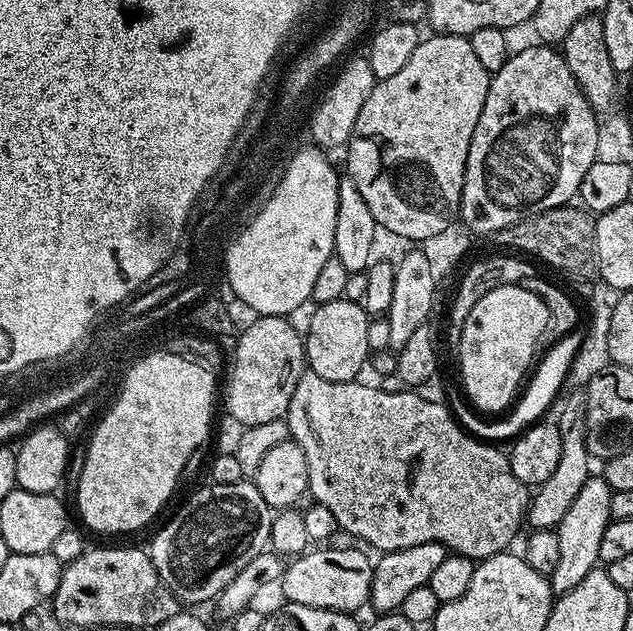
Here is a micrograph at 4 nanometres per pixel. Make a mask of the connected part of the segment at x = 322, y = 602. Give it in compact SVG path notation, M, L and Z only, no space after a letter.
M310 548L299 554L287 565L282 573L283 599L296 604L308 604L308 608L328 608L358 612L370 601L374 562L362 550L326 550L330 548Z

